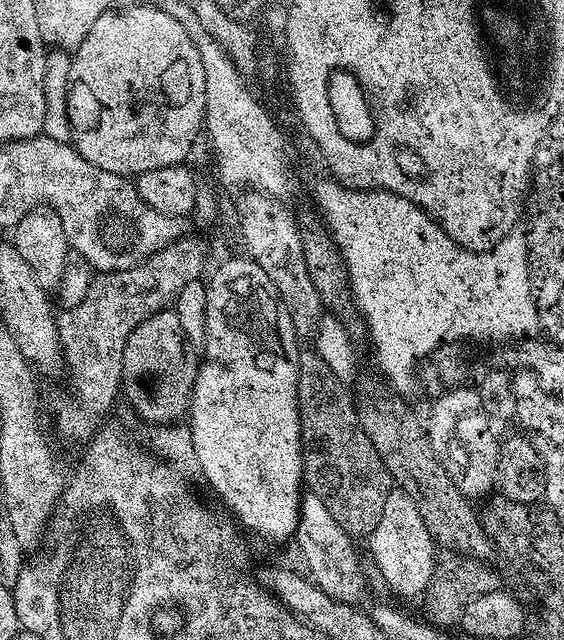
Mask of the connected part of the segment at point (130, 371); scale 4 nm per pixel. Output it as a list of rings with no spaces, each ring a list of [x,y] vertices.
[[[172,307],[144,319],[144,323],[137,325],[124,341],[120,393],[134,408],[135,415],[151,427],[181,422],[189,414],[190,396],[198,374],[198,365],[190,358],[190,352],[184,327],[180,327],[180,315]]]

